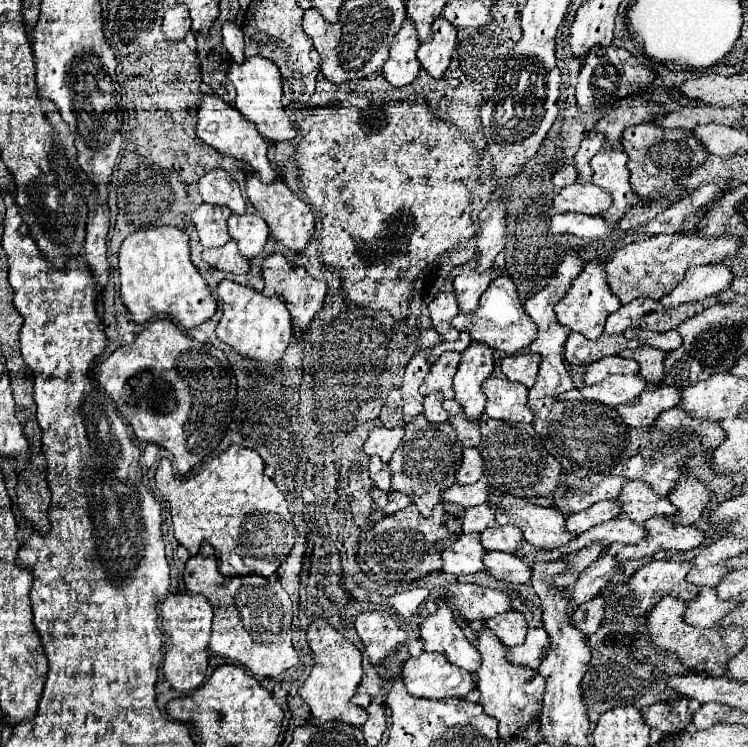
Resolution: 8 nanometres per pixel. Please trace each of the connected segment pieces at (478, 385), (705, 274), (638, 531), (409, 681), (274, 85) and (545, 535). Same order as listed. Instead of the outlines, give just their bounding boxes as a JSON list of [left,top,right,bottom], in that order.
[[454,341,494,419],[662,263,730,307],[572,515,646,551],[402,651,478,699],[228,57,296,141],[490,495,576,549]]

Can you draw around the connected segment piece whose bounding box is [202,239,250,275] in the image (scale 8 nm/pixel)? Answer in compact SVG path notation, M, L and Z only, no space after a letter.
M230 239L226 245L216 247L216 249L204 249L202 259L214 267L214 269L224 269L234 275L244 275L250 269L250 263L246 257L240 255L238 245L234 239Z

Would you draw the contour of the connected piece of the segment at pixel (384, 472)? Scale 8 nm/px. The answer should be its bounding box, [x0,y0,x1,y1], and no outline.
[368,455,390,491]

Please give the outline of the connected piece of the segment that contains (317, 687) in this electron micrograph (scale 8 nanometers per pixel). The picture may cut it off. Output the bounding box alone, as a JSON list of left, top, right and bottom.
[300,619,366,725]

